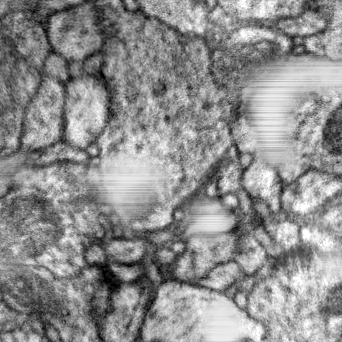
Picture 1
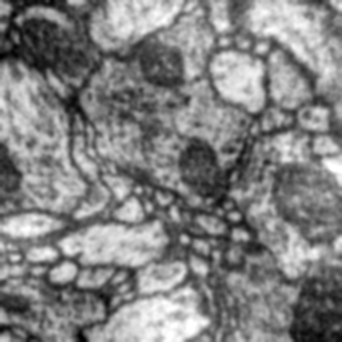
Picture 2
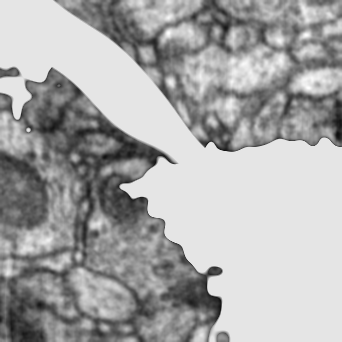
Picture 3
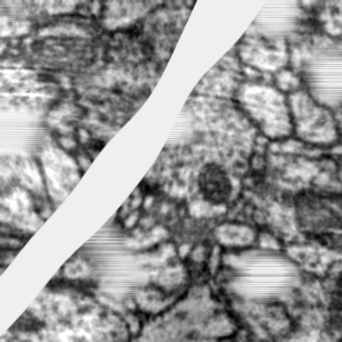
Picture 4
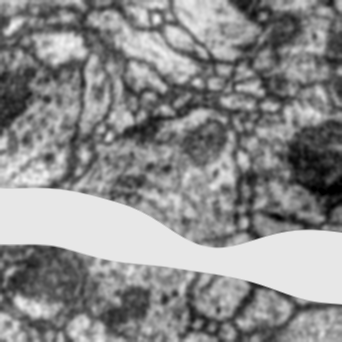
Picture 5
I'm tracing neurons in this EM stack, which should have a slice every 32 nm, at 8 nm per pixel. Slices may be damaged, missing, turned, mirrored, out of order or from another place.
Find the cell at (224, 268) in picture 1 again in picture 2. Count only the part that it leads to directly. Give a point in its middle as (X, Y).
(171, 275)

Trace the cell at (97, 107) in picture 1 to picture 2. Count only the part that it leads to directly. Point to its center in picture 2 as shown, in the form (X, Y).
(238, 77)

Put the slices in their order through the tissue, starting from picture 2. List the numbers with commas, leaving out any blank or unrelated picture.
2, 3, 5, 4, 1

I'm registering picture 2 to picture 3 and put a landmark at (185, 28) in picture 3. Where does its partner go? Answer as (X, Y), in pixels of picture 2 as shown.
(146, 289)

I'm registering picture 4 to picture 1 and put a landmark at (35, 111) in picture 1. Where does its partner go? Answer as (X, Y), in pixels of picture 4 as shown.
(323, 115)

